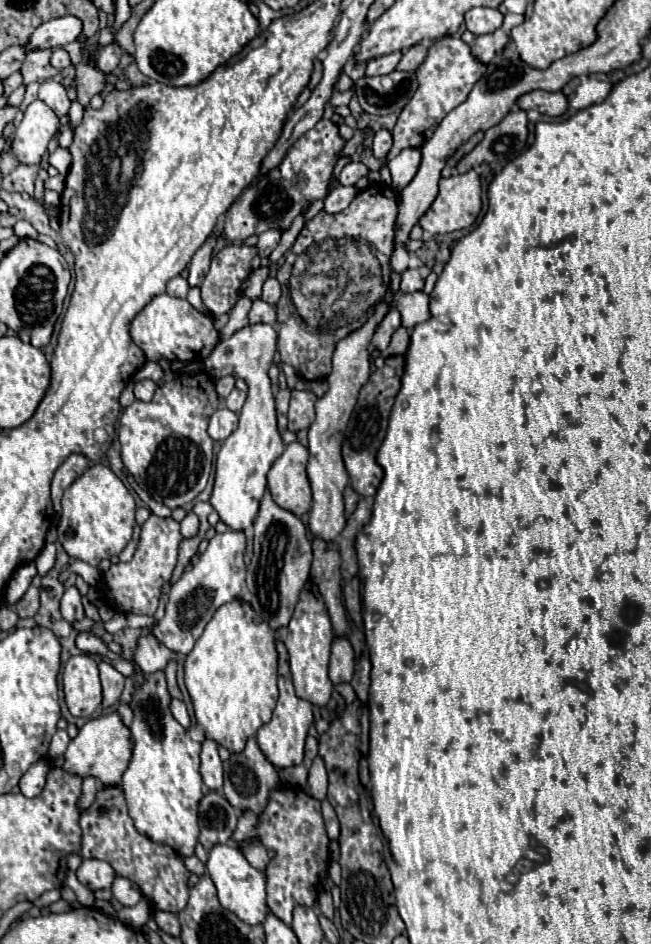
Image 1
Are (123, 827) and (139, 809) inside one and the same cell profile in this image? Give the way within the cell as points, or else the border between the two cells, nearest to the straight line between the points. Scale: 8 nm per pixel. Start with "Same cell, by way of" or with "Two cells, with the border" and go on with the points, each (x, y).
Two cells, with the border (119, 784), (124, 790), (128, 811), (136, 829), (154, 843), (172, 847), (174, 851), (177, 851), (184, 858)

